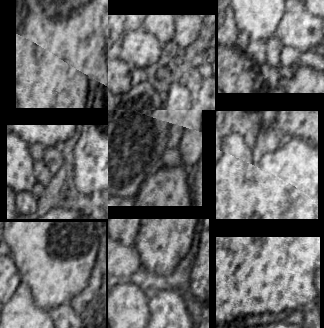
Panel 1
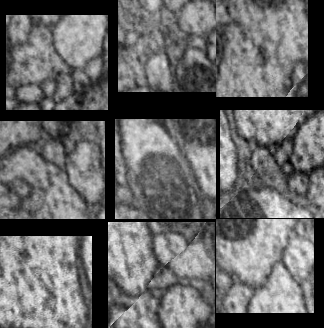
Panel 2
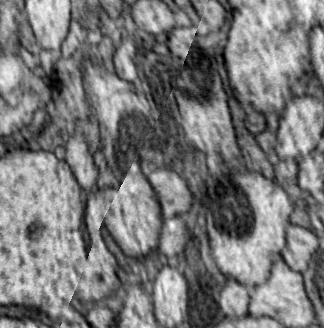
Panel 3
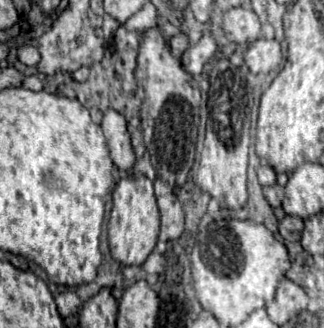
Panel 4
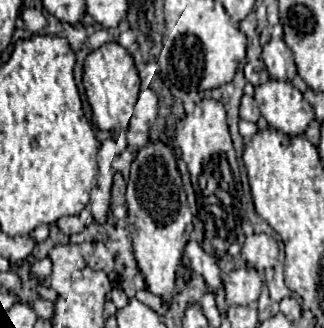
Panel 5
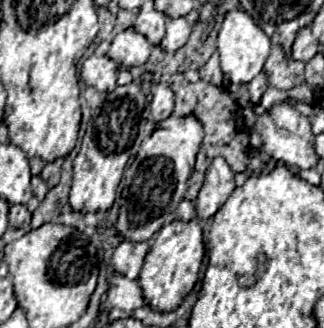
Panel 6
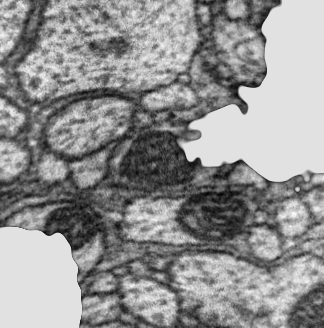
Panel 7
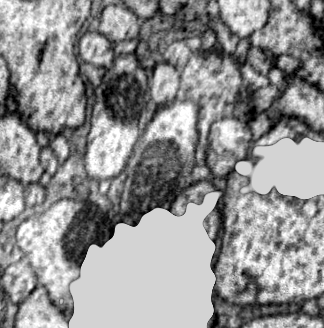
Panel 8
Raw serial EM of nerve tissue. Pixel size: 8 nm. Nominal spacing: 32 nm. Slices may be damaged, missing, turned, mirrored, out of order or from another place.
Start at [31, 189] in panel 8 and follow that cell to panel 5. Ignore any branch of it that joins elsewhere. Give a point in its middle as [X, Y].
[256, 72]

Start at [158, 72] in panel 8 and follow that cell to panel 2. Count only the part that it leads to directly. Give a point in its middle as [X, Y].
[159, 73]

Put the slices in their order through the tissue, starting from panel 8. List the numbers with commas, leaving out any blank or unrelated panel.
8, 2, 1, 6, 7, 3, 4, 5

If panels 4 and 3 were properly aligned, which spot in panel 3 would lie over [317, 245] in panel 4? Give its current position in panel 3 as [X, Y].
[315, 184]

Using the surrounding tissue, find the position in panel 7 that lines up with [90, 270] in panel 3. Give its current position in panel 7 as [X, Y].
[42, 77]

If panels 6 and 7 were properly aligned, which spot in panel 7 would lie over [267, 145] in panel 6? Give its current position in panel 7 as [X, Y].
[224, 61]

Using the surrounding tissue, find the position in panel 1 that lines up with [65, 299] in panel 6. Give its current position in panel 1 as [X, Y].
[67, 274]

